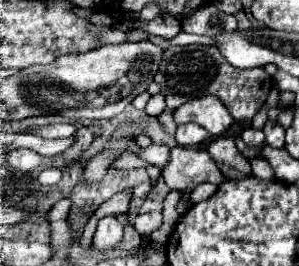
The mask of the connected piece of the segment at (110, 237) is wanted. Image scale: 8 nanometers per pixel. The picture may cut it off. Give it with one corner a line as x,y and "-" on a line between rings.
107,216
97,224
93,244
95,244
95,248
105,250
105,248
113,248
115,244
119,244
121,238
123,238
123,226
115,218

